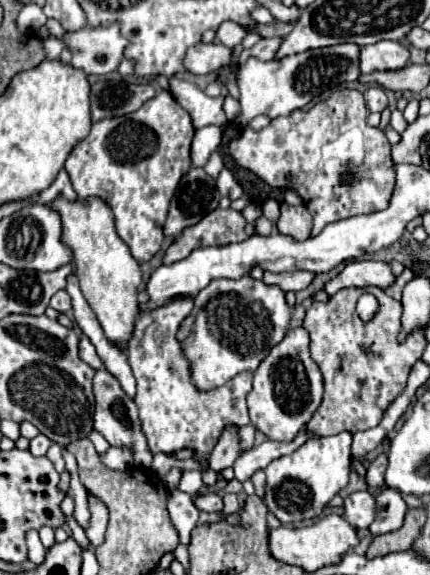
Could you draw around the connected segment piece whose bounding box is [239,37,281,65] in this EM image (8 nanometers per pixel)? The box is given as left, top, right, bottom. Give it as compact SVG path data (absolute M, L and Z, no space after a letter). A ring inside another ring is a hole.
M273 37L273 39L261 39L257 45L253 45L251 49L243 49L243 53L241 53L241 57L239 57L239 63L243 65L249 57L257 57L257 59L261 59L261 61L271 61L273 59L273 55L275 55L275 49L279 47L279 41L281 39L277 39L277 37Z

